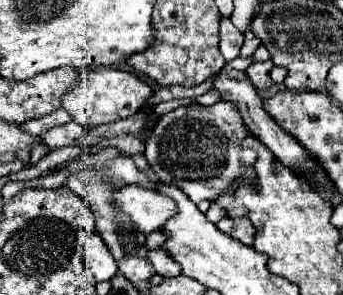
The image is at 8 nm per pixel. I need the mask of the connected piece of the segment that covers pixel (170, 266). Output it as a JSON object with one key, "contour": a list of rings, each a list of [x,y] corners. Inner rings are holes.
{"contour":[[[164,249],[148,251],[148,261],[154,265],[156,273],[162,275],[162,277],[178,277],[178,275],[182,275],[180,265],[176,265],[176,261],[172,261],[172,257],[168,257],[168,253],[164,253]]]}

